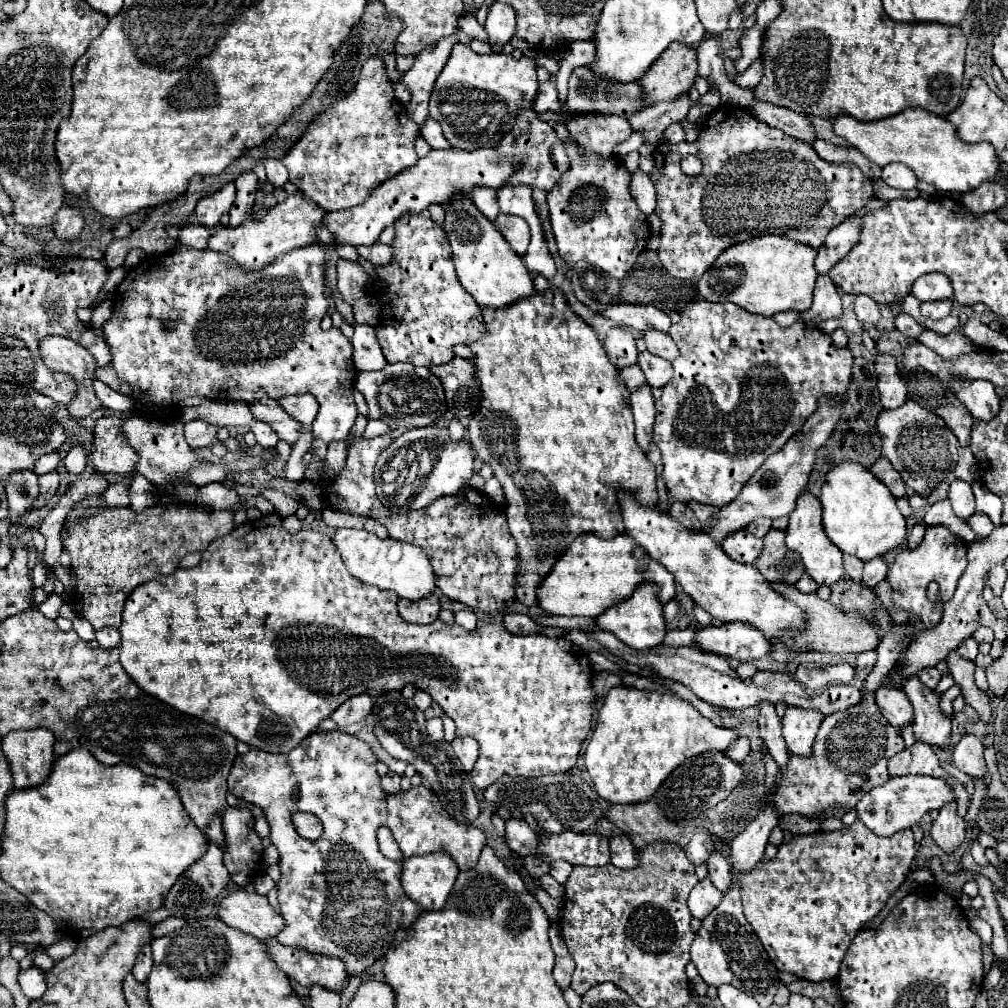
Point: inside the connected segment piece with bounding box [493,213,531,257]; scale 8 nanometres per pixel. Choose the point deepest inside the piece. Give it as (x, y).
(516, 232)

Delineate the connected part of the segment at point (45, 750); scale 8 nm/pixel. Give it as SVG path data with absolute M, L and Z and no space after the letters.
M49 729L13 731L3 737L3 753L13 775L13 789L29 789L41 785L55 763L55 735Z

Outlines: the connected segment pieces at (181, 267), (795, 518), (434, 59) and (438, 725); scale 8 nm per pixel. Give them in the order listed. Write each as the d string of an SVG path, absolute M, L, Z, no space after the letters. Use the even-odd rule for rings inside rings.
M319 243L303 247L303 249L295 249L289 251L285 255L279 255L273 259L273 263L269 263L265 269L261 271L243 271L241 267L237 267L235 261L231 261L231 257L221 255L217 251L199 251L187 245L177 245L171 251L157 255L157 257L145 257L137 267L131 267L125 275L125 279L117 285L115 293L113 293L113 315L111 319L103 325L103 335L105 341L109 343L111 355L113 355L113 367L119 375L121 381L129 383L129 385L137 385L143 391L147 391L145 399L139 399L141 407L151 407L145 409L151 415L157 415L161 419L161 415L167 415L171 419L177 419L177 407L175 401L183 399L183 397L191 397L191 395L199 395L205 399L229 399L229 401L257 401L261 397L271 397L271 399L281 399L285 395L297 395L297 393L311 393L317 401L319 401L319 416L316 416L312 425L313 437L323 439L325 443L331 441L339 441L345 439L349 429L353 427L355 419L357 419L357 407L353 401L353 383L355 383L355 375L357 369L353 367L353 347L351 341L339 331L339 329L329 329L323 331L321 329L321 319L327 313L327 295L325 295L325 251L335 249L335 247L323 247ZM167 321L175 323L173 331L167 331Z
M803 493L797 499L795 511L789 515L789 527L787 527L787 547L791 551L797 551L801 555L801 561L807 569L807 573L819 583L819 585L833 585L843 577L843 553L837 551L837 547L831 543L831 539L823 531L823 515L821 515L821 503L811 493Z
M455 31L453 35L439 39L437 43L429 45L425 51L421 51L415 65L401 77L401 83L405 83L413 93L411 107L413 107L413 119L417 125L423 125L423 121L429 115L427 103L429 103L433 83L435 83L437 75L441 73L443 65L447 63L453 45L457 45L457 43L469 45L471 41L473 39L469 35L463 35L463 31Z
M433 717L427 721L427 733L431 735L431 739L441 741L443 739L443 723L439 717Z

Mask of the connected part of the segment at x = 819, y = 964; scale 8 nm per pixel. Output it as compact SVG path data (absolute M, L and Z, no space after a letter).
M859 819L841 831L795 835L779 845L775 859L763 857L753 871L737 875L743 913L779 971L815 983L827 981L837 977L841 959L857 935L857 929L871 921L885 907L891 893L905 881L913 857L915 841L911 829L901 829L891 837L877 837Z

